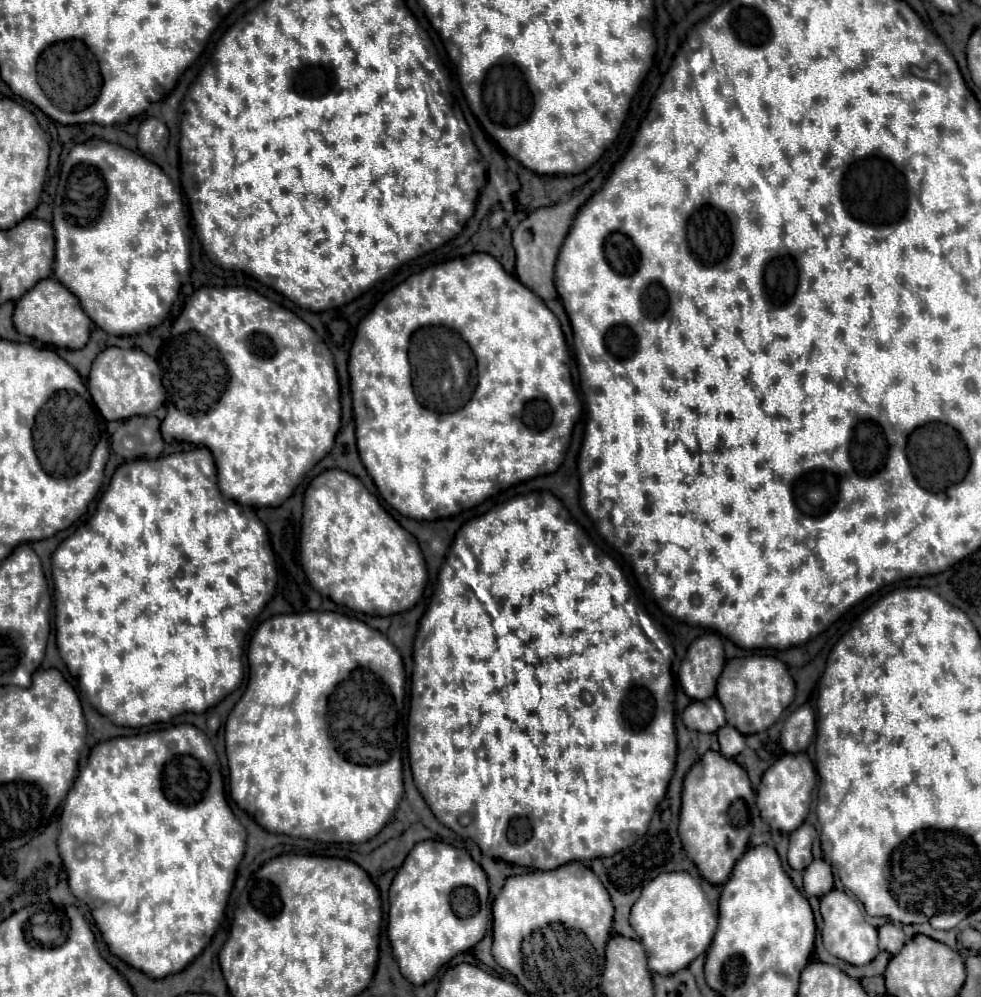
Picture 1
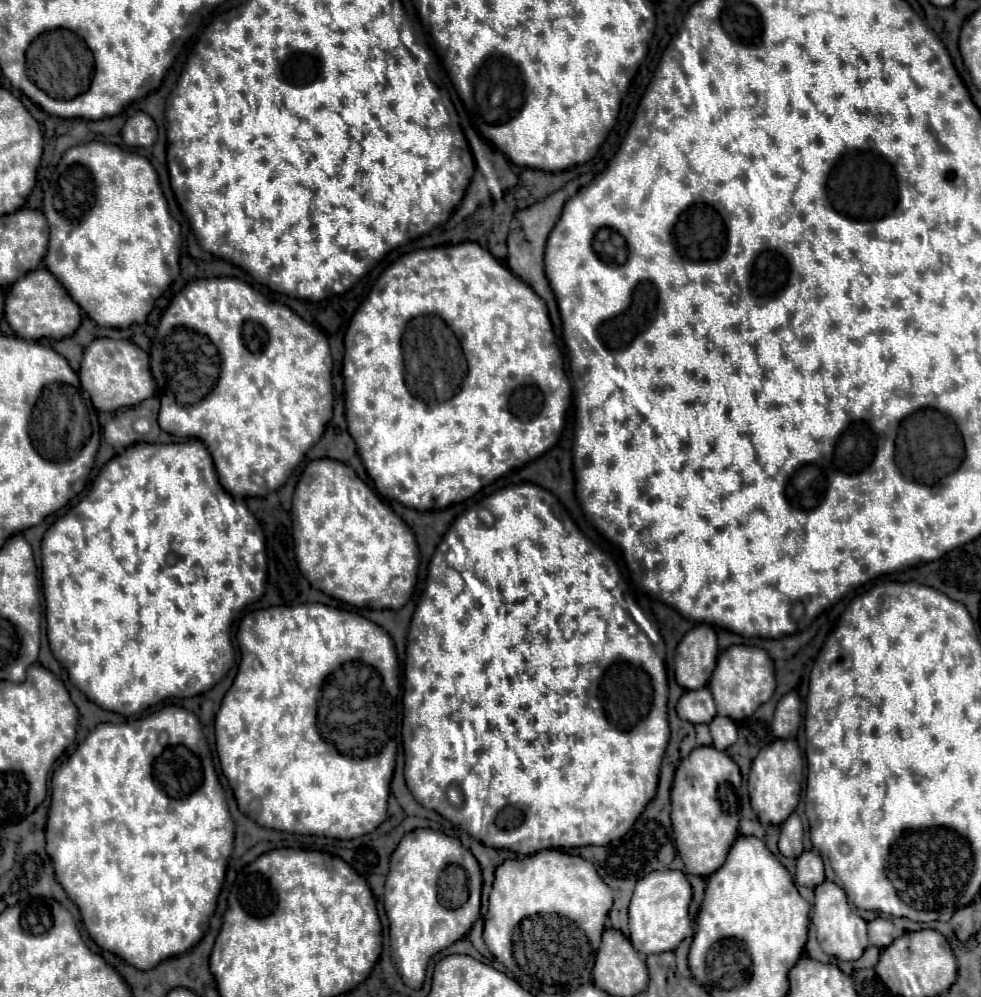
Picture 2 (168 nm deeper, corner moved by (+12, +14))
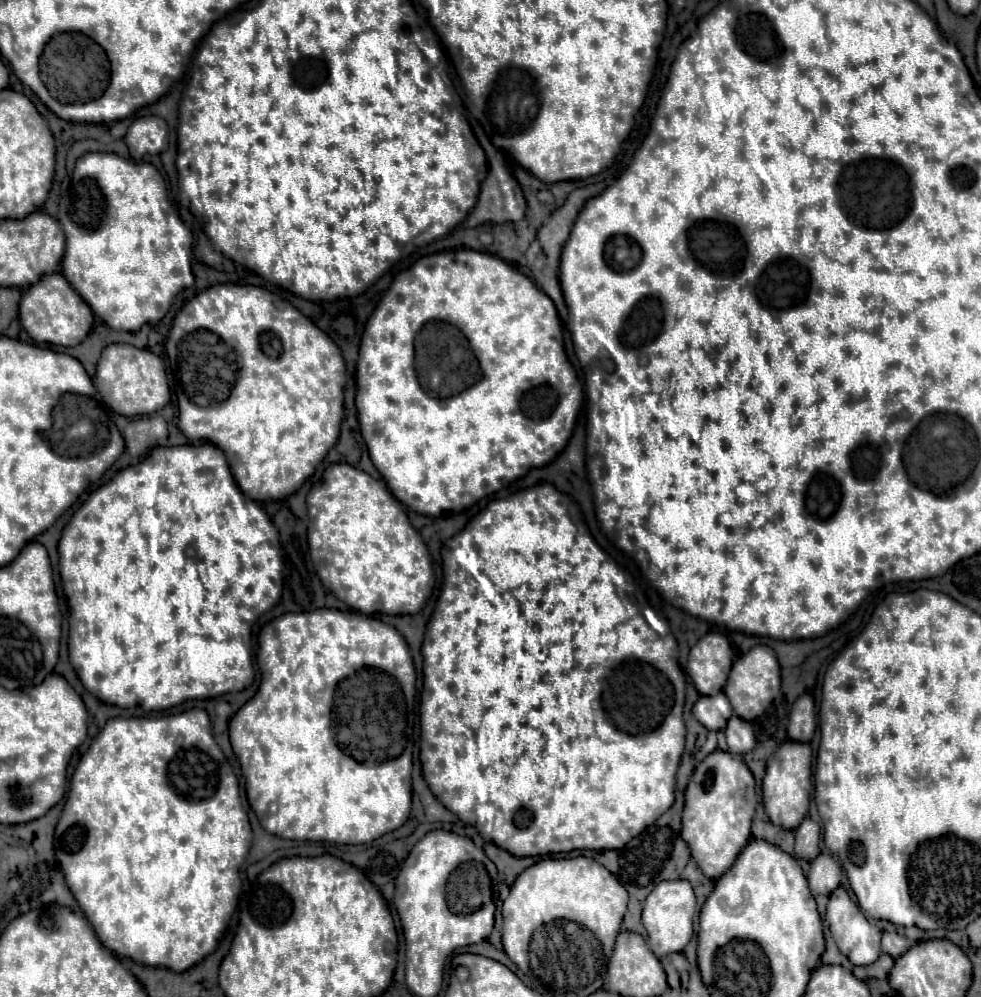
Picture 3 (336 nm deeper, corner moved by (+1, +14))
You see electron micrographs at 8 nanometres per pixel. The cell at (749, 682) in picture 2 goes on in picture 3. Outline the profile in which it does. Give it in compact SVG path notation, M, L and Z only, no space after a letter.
M755 645L751 651L741 655L733 663L723 691L733 707L733 713L745 721L753 721L757 719L757 715L765 713L765 709L771 705L771 701L779 693L779 685L781 685L781 669L779 669L775 651L767 645Z

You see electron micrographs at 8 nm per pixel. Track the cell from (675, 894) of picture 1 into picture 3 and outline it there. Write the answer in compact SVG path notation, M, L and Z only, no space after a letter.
M687 879L661 881L645 899L643 907L643 927L647 929L649 949L657 955L669 955L675 951L683 951L689 939L693 937L693 917L695 917L695 893Z

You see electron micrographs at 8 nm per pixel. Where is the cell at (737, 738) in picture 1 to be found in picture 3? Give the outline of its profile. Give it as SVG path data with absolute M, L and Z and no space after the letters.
M733 715L727 721L725 737L727 737L729 753L733 753L733 755L743 755L755 747L755 735L753 735L751 723L737 717L737 715Z

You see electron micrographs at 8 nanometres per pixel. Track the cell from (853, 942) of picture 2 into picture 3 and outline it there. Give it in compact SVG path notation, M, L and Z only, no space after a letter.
M839 887L829 895L829 903L827 903L827 915L825 915L827 923L829 923L829 931L839 947L839 951L853 963L853 965L871 965L877 961L877 957L881 955L879 943L881 943L881 931L871 925L867 921L867 917L861 913L861 909L851 901L849 893Z

